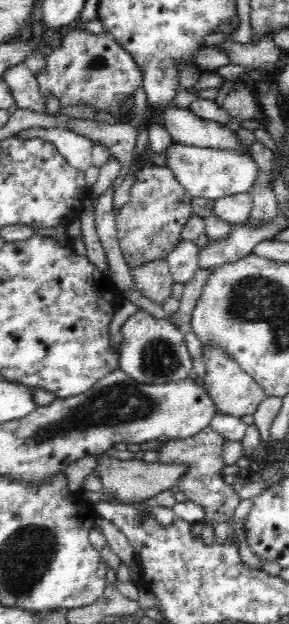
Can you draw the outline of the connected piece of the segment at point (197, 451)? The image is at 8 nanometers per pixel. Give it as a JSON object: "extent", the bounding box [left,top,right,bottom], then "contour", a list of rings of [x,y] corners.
{"extent":[157,425,240,529],"contour":[[[211,425],[201,429],[195,436],[186,439],[161,440],[157,446],[159,460],[162,465],[182,465],[186,467],[186,473],[177,481],[174,489],[179,489],[185,494],[188,501],[202,507],[204,511],[203,523],[205,526],[213,525],[215,529],[221,523],[229,522],[233,517],[240,499],[238,493],[230,484],[226,484],[222,470],[224,440],[211,428]]]}

